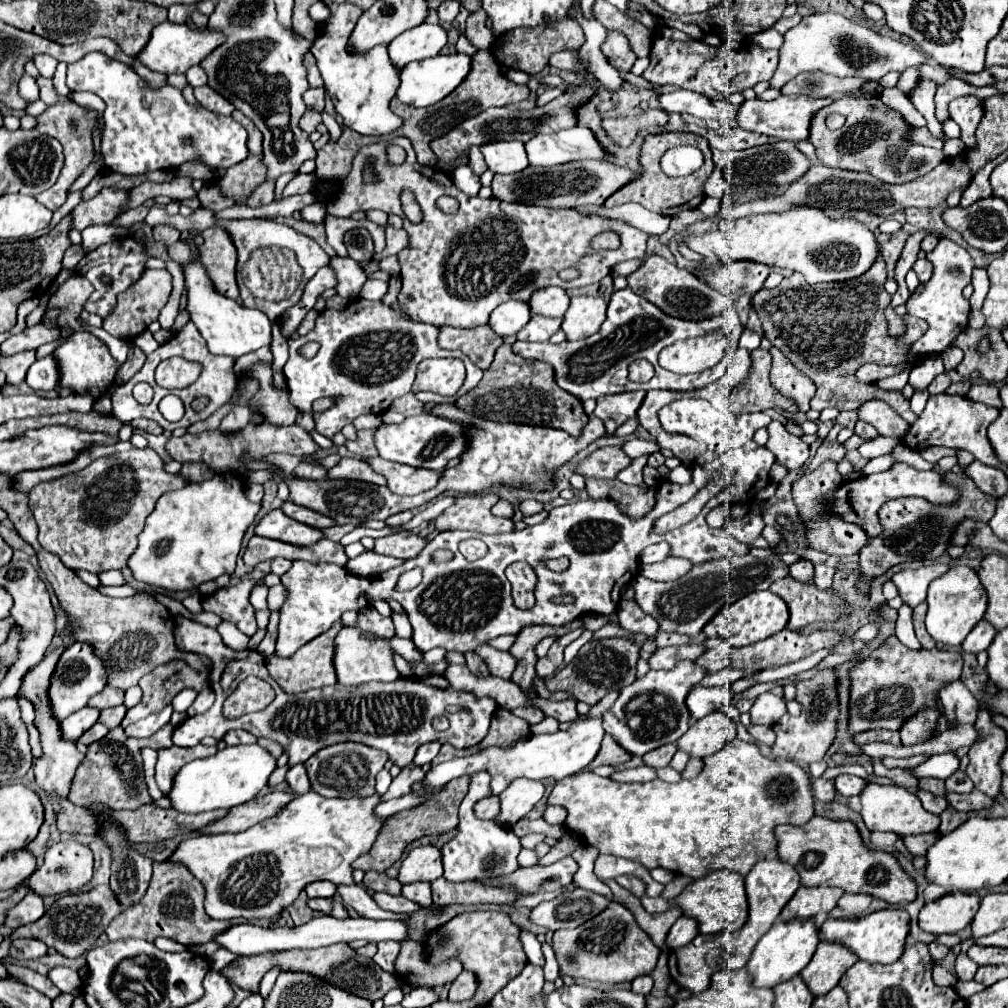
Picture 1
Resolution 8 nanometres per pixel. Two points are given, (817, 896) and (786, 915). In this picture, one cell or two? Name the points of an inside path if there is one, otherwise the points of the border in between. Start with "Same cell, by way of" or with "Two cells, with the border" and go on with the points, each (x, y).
Same cell, by way of (794, 908)

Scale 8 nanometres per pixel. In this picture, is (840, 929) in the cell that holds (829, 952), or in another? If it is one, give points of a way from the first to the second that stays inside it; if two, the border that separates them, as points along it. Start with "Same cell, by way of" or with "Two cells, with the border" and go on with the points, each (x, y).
Two cells, with the border (821, 942), (839, 943), (840, 945), (844, 945), (844, 947), (848, 947), (848, 949), (851, 949), (855, 953), (855, 956), (858, 956), (859, 960)

